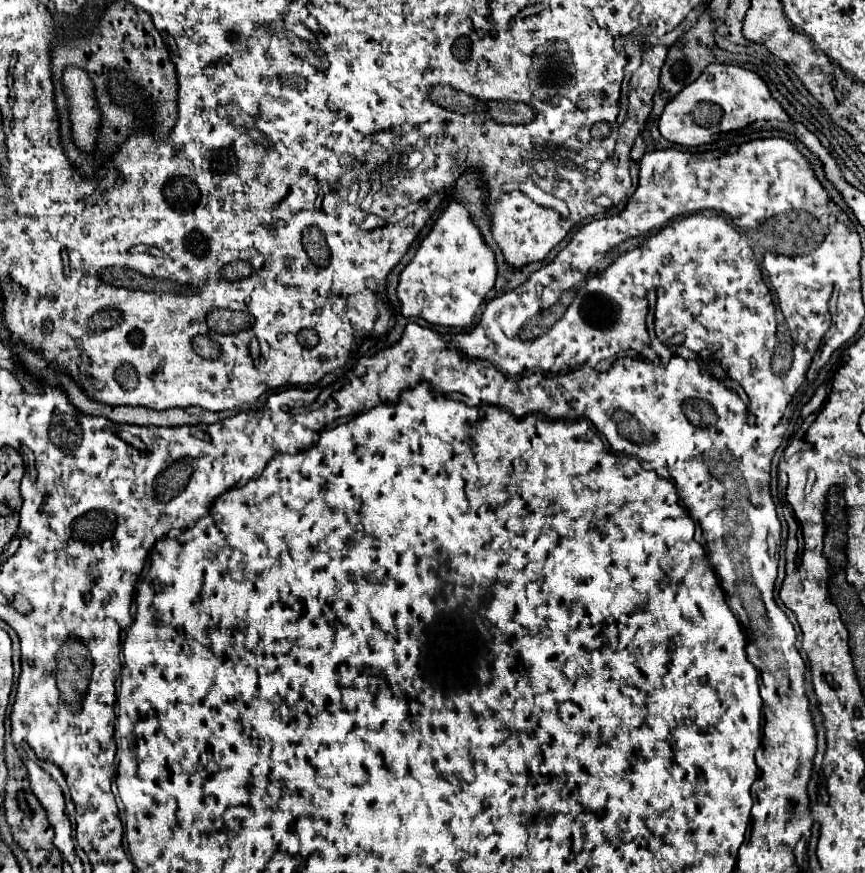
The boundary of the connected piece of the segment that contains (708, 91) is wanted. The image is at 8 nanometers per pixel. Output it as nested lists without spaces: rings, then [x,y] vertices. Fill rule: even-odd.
[[[712,63],[694,83],[684,87],[664,107],[664,113],[660,115],[660,133],[670,143],[678,143],[684,147],[698,147],[710,143],[710,135],[714,133],[742,129],[758,119],[788,123],[788,115],[784,115],[784,109],[780,105],[772,105],[774,111],[766,109],[768,99],[774,97],[770,95],[770,89],[762,81],[762,77],[756,75],[754,71],[748,71],[738,65]]]

